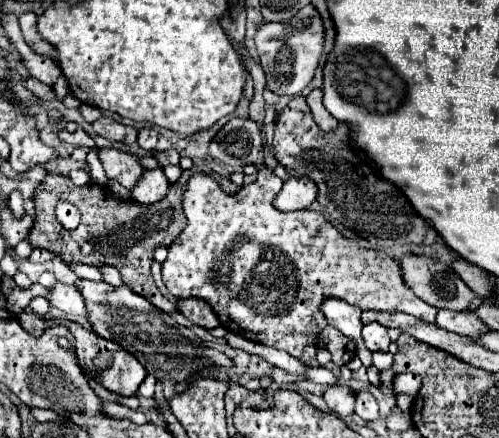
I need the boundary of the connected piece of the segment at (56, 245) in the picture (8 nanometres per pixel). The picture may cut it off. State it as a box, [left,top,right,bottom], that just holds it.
[27,164,239,314]

